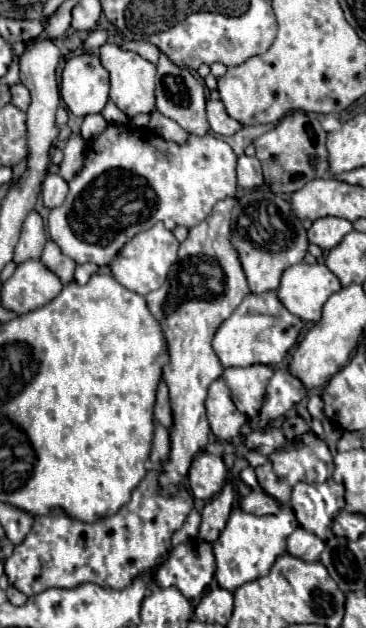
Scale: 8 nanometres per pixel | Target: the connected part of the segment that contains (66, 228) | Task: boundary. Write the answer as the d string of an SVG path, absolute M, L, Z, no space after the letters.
M109 124L107 130L91 142L83 170L69 182L65 204L49 212L47 228L51 240L77 264L95 262L97 266L109 266L113 256L131 236L149 230L155 222L163 222L167 230L173 230L175 226L193 228L203 222L219 200L235 194L235 164L237 154L233 148L213 134L189 134L185 144L175 144L167 142L155 132L133 130L131 134L131 130L125 126Z

